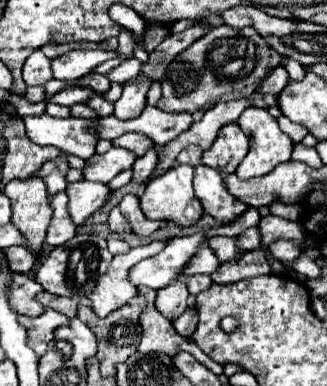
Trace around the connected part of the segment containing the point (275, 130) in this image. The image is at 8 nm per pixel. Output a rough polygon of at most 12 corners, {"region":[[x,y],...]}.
{"region":[[247,107],[249,137],[239,179],[267,175],[291,159],[293,141],[265,109]]}

